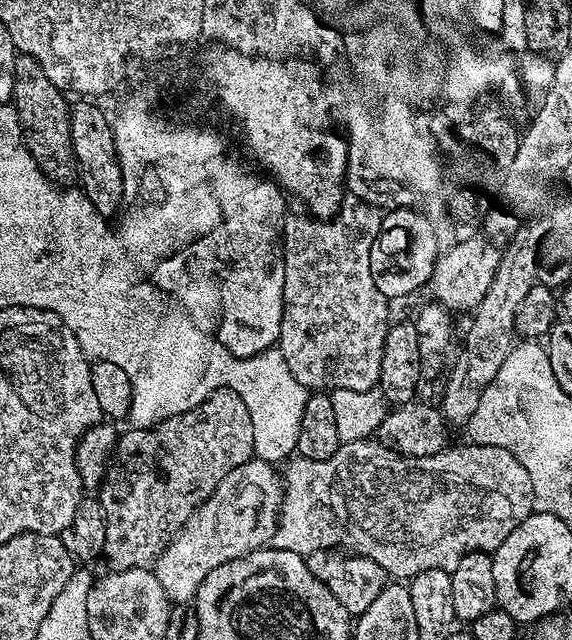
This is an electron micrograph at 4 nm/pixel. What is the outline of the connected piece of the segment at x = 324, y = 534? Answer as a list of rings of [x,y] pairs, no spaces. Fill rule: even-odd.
[[[369,437],[343,442],[342,446],[336,449],[336,453],[332,453],[332,457],[328,457],[324,461],[312,461],[301,457],[291,458],[285,464],[285,467],[287,466],[286,472],[283,470],[280,475],[282,507],[278,510],[278,528],[271,536],[269,546],[291,551],[303,557],[323,549],[341,549],[343,552],[363,555],[376,561],[376,565],[380,565],[386,570],[387,576],[398,581],[409,581],[424,569],[454,571],[459,561],[473,551],[492,553],[504,541],[504,537],[508,537],[508,533],[512,533],[512,529],[516,529],[516,525],[520,521],[524,521],[534,511],[532,477],[528,477],[528,469],[524,469],[524,465],[520,465],[518,458],[512,453],[508,453],[508,449],[471,442],[467,442],[465,446],[453,447],[450,445],[435,455],[408,457],[401,455],[399,451],[388,449],[387,444],[379,443]]]

